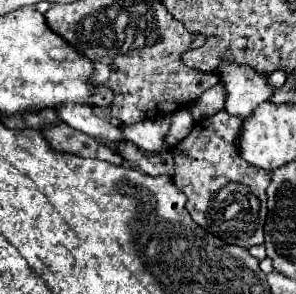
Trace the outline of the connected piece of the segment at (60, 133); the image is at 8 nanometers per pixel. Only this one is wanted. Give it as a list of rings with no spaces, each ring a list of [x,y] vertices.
[[[68,124],[48,126],[42,130],[42,134],[44,134],[44,138],[48,138],[52,148],[60,150],[60,152],[72,152],[72,154],[78,154],[82,158],[98,158],[98,160],[106,160],[112,164],[122,164],[122,160],[124,160],[112,148],[100,144],[92,136],[86,136],[84,132],[70,128]]]

